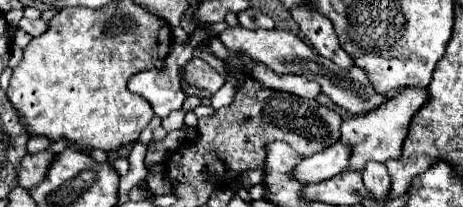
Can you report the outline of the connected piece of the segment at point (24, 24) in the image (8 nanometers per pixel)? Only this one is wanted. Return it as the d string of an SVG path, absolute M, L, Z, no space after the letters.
M23 17L21 23L19 23L19 27L21 27L23 31L27 31L31 37L37 37L37 35L41 35L41 33L45 33L45 31L49 29L49 21L45 21L45 19L35 19L35 21L31 21L31 19Z

